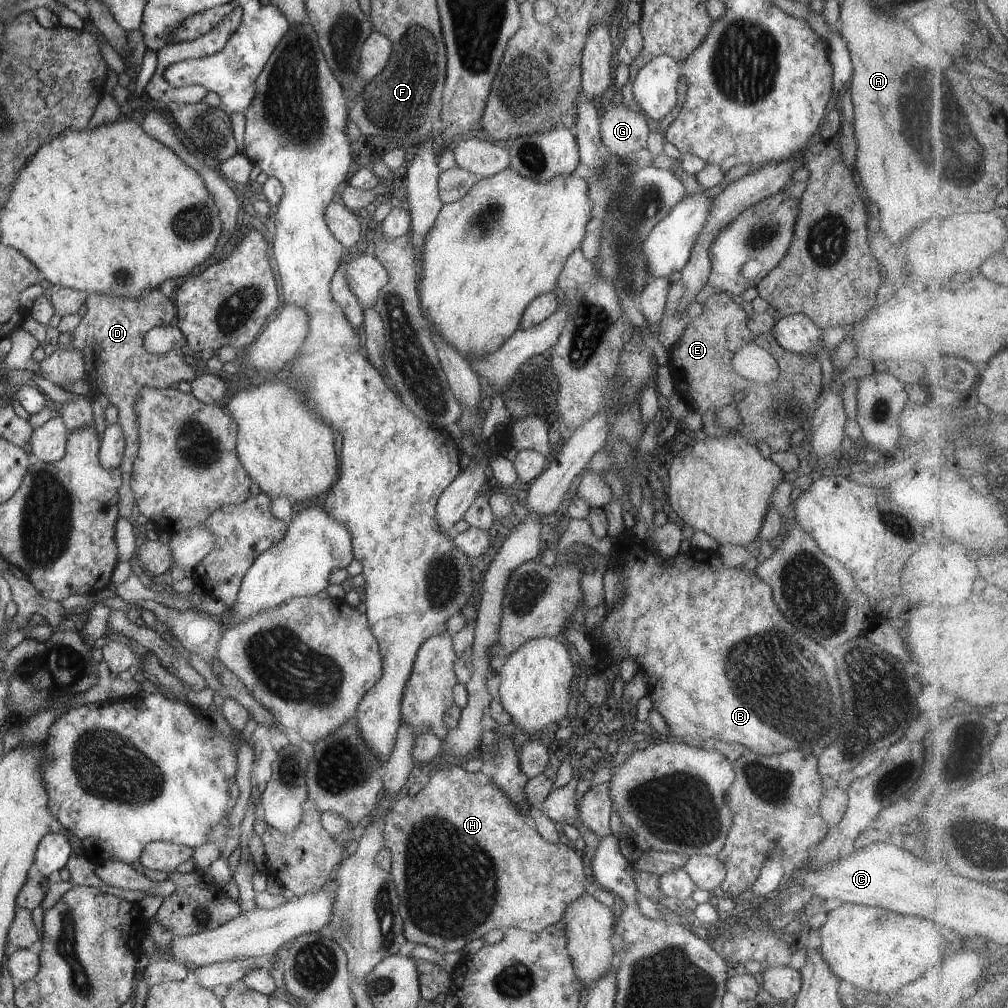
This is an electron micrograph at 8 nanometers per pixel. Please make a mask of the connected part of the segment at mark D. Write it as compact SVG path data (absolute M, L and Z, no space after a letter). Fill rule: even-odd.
M159 288L144 294L141 299L110 297L89 293L84 300L85 314L73 330L58 336L61 349L79 351L84 360L86 378L94 395L103 393L108 403L118 412L116 423L124 436L124 451L118 466L122 483L117 489L118 516L129 519L133 508L133 493L130 487L132 464L138 449L137 421L134 415L134 402L139 389L151 387L166 389L176 387L180 380L190 383L198 375L183 361L178 350L153 354L142 347L144 334L153 327L166 327L175 321L174 303L161 294Z

